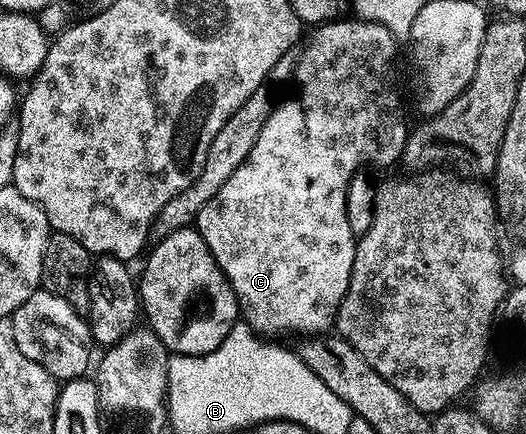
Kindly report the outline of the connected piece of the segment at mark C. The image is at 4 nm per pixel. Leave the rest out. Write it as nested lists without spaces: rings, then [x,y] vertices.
[[[350,18],[351,20],[339,20],[318,25],[314,29],[315,32],[311,36],[311,41],[307,44],[307,49],[298,53],[298,63],[295,65],[295,73],[293,77],[293,85],[295,84],[295,96],[291,96],[288,100],[283,100],[272,107],[269,118],[265,122],[265,126],[261,126],[261,134],[257,134],[257,143],[253,145],[253,150],[249,150],[249,158],[245,158],[245,162],[241,162],[241,166],[237,166],[237,170],[231,177],[225,181],[225,186],[221,186],[221,190],[217,190],[217,194],[213,194],[213,198],[209,198],[209,202],[205,202],[205,206],[201,206],[201,210],[194,217],[194,227],[201,234],[201,238],[205,238],[205,246],[209,246],[209,250],[213,254],[213,258],[217,262],[217,266],[225,274],[225,278],[231,283],[231,288],[235,292],[236,298],[239,300],[242,319],[250,328],[254,328],[260,334],[271,334],[267,332],[303,332],[304,337],[323,334],[334,325],[335,316],[339,312],[341,302],[345,298],[345,290],[349,290],[349,278],[353,270],[353,258],[355,257],[355,246],[357,238],[353,234],[353,230],[349,230],[349,220],[345,214],[345,198],[347,197],[347,184],[356,174],[366,166],[366,164],[376,164],[379,168],[387,168],[391,163],[398,161],[402,157],[405,150],[405,142],[409,135],[409,123],[407,124],[407,108],[403,105],[403,88],[399,85],[399,68],[395,65],[395,59],[399,56],[400,41],[396,40],[393,33],[381,24],[373,21],[362,20],[358,18]]]

